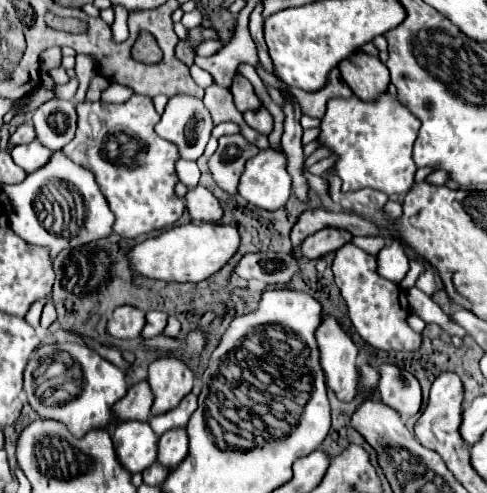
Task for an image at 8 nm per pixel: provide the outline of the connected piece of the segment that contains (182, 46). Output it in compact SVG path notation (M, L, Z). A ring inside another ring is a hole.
M179 42L179 44L175 46L175 56L177 56L183 64L187 64L187 66L191 66L191 64L193 64L193 58L195 58L195 54L191 52L191 48L189 48L187 42Z

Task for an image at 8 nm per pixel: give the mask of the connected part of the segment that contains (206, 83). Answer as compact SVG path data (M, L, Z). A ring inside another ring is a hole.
M191 66L191 76L193 76L193 80L201 86L201 88L209 88L211 84L213 84L213 78L211 78L211 74L209 72L205 72L205 70L201 70L199 66Z

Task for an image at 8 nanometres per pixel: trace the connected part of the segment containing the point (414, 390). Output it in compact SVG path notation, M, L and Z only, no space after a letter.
M383 364L379 366L379 396L381 402L397 410L401 416L413 416L421 408L421 386L419 380L393 366L393 364Z

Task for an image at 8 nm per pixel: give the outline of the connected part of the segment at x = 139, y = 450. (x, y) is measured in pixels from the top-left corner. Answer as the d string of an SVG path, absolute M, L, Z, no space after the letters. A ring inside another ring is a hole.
M121 422L113 432L113 446L119 464L131 472L143 472L155 462L155 442L159 438L151 430L149 422Z

